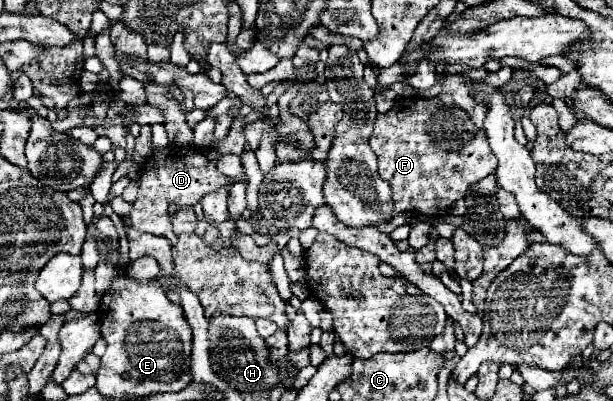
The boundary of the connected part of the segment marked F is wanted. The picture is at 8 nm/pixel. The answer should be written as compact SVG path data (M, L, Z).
M448 75L443 83L443 92L437 98L397 98L395 104L385 112L377 114L373 134L369 144L377 156L379 174L389 182L393 190L395 214L423 214L423 216L441 216L449 210L455 200L461 200L471 184L491 174L497 166L487 136L483 130L485 106L475 102L461 75Z

